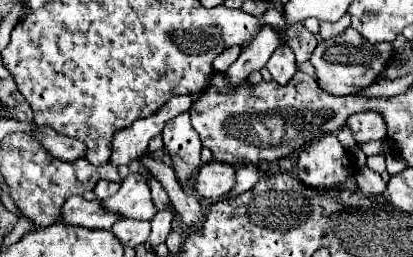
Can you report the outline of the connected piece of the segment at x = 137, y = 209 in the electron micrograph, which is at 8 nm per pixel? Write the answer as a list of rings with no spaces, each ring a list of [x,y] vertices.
[[[130,174],[120,182],[120,190],[102,202],[108,212],[116,212],[124,218],[134,220],[152,220],[156,206],[150,198],[148,180],[142,174]]]

